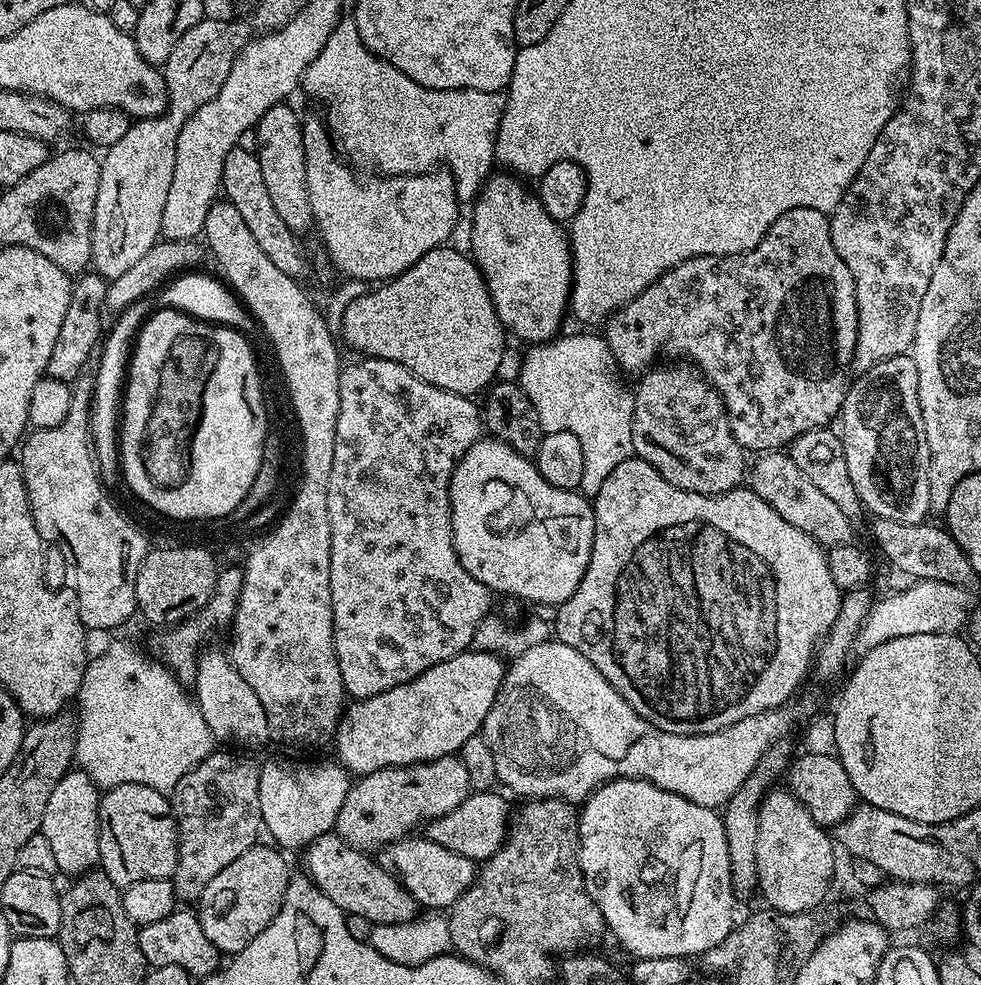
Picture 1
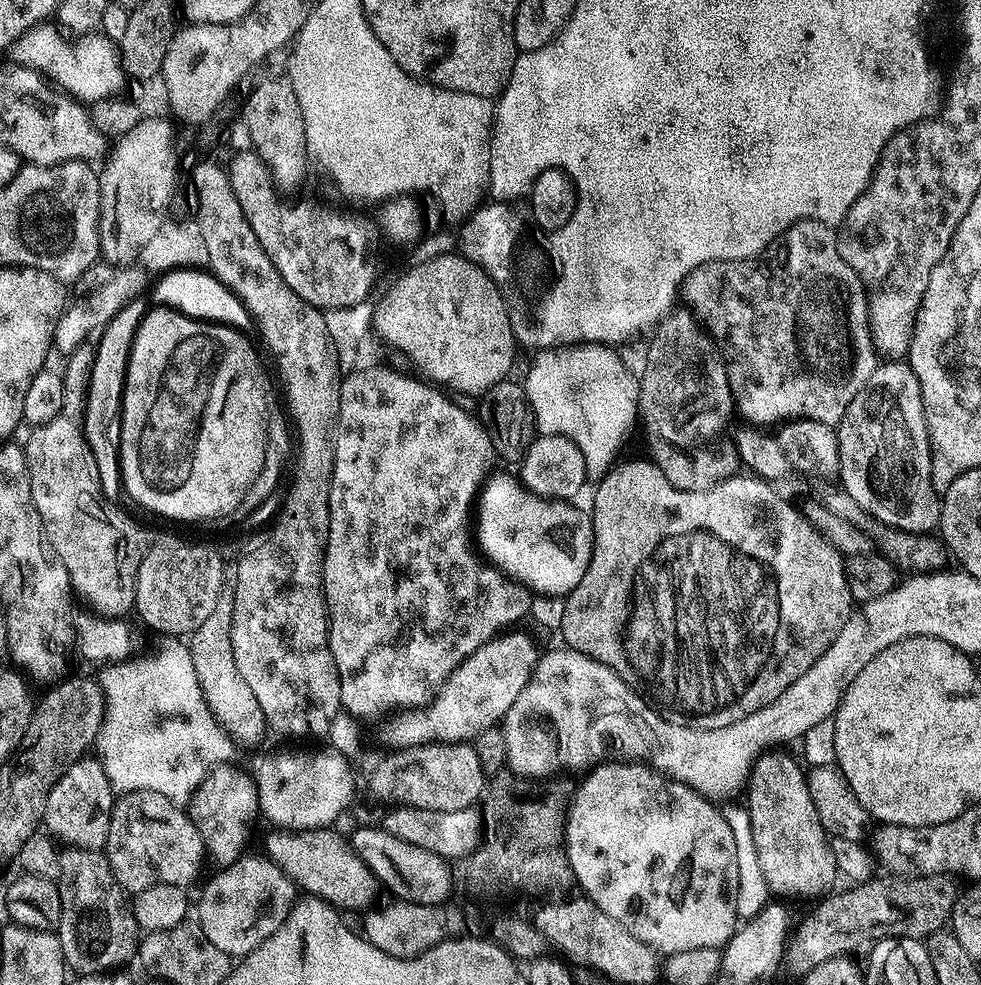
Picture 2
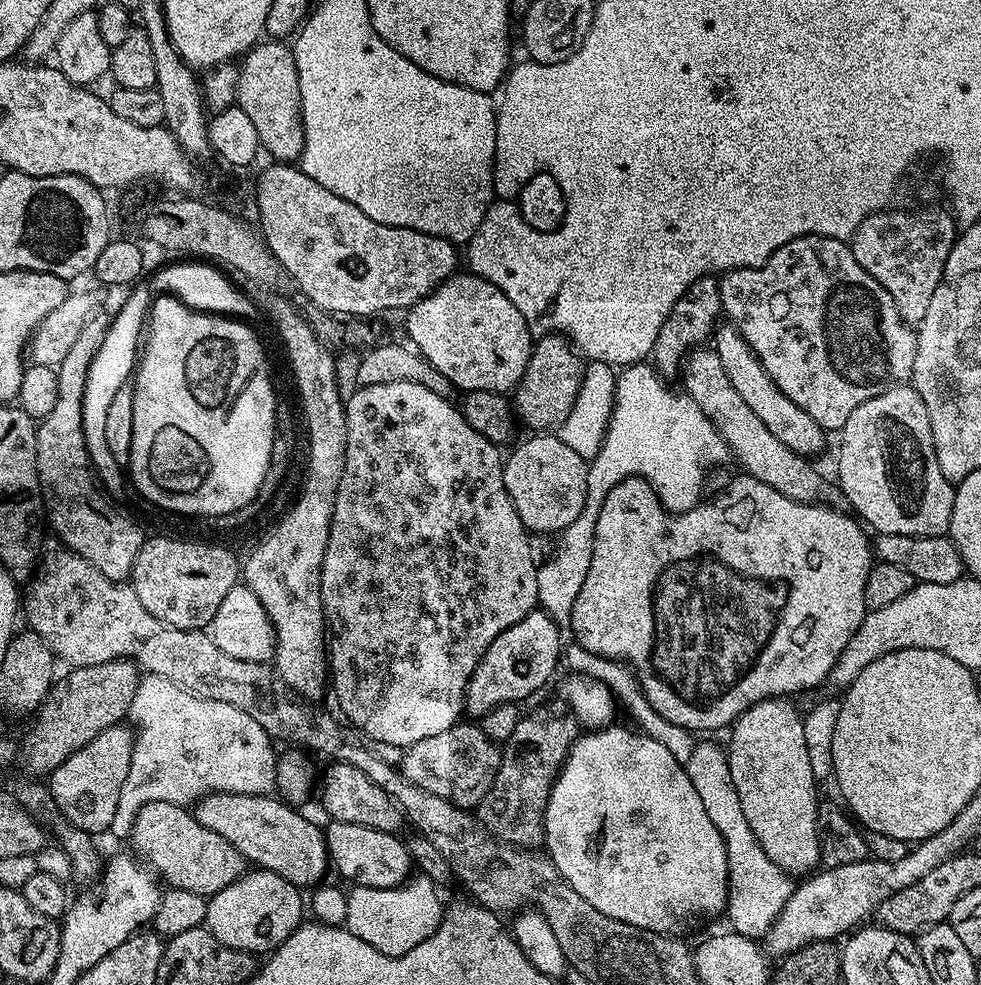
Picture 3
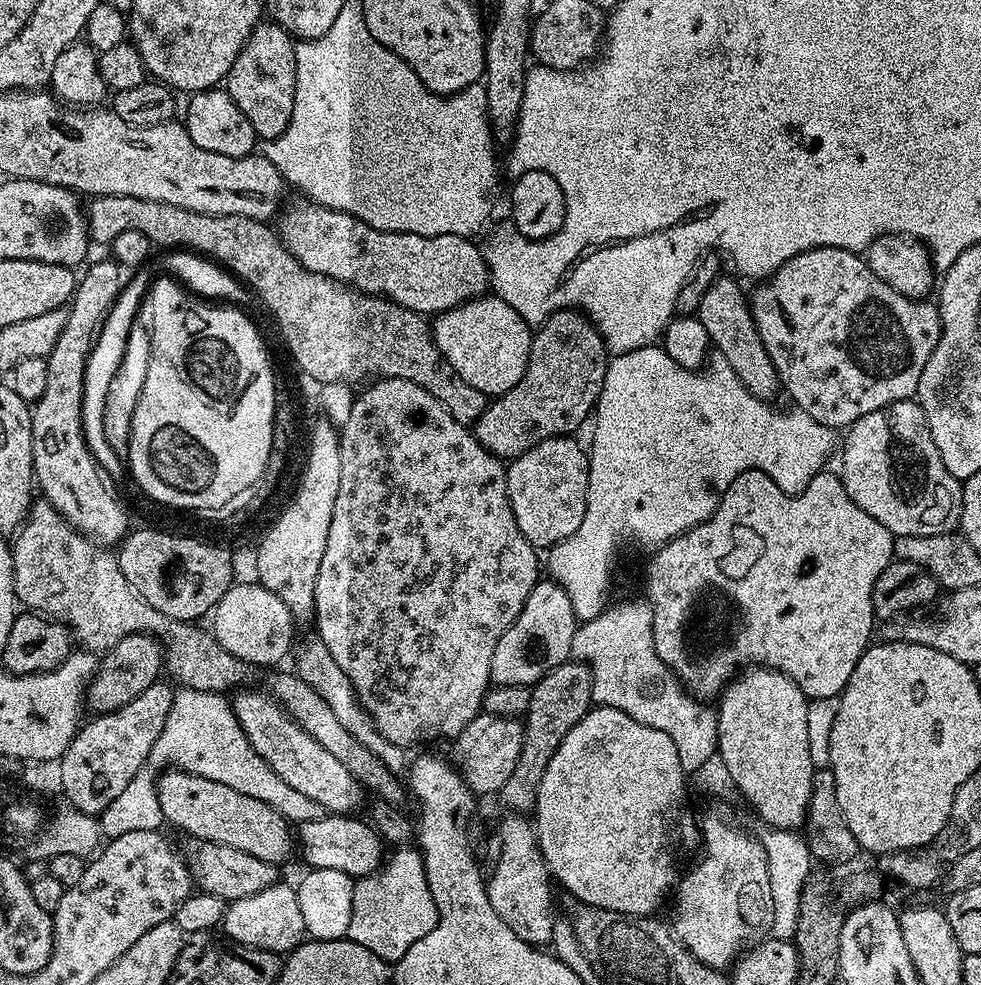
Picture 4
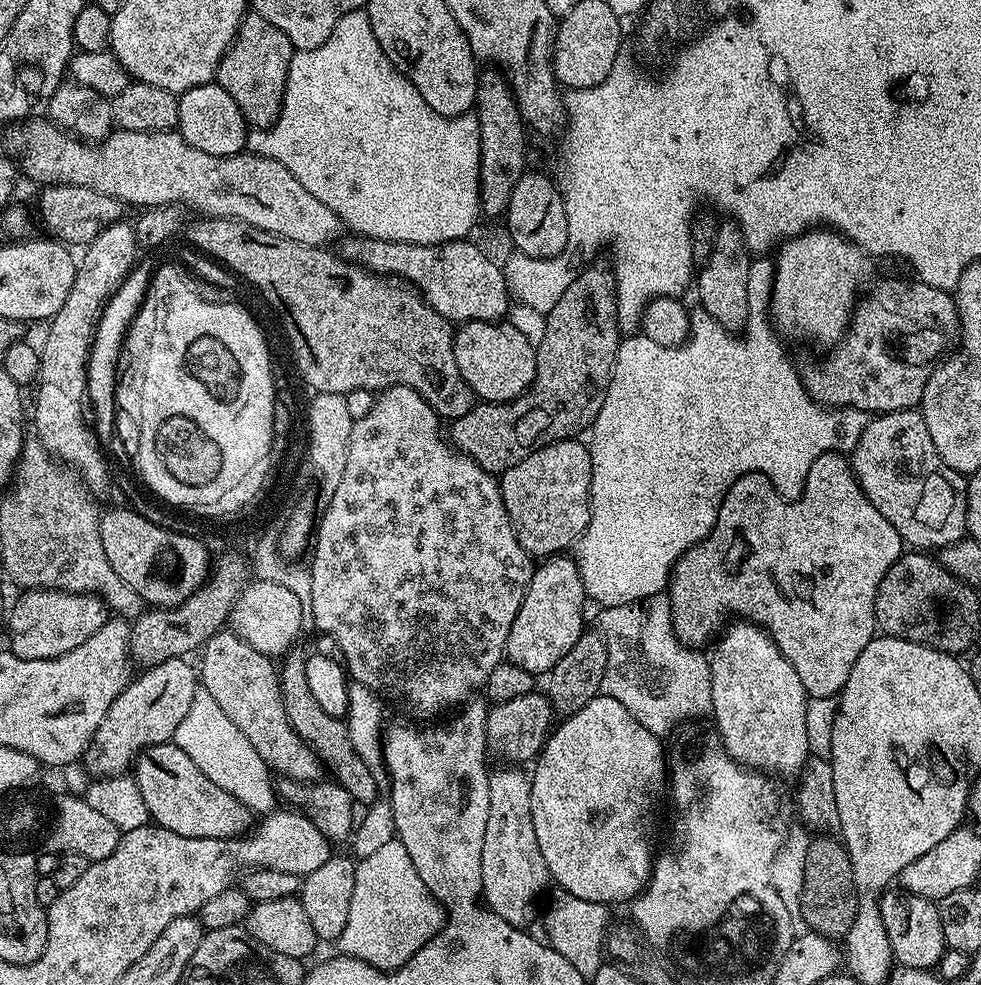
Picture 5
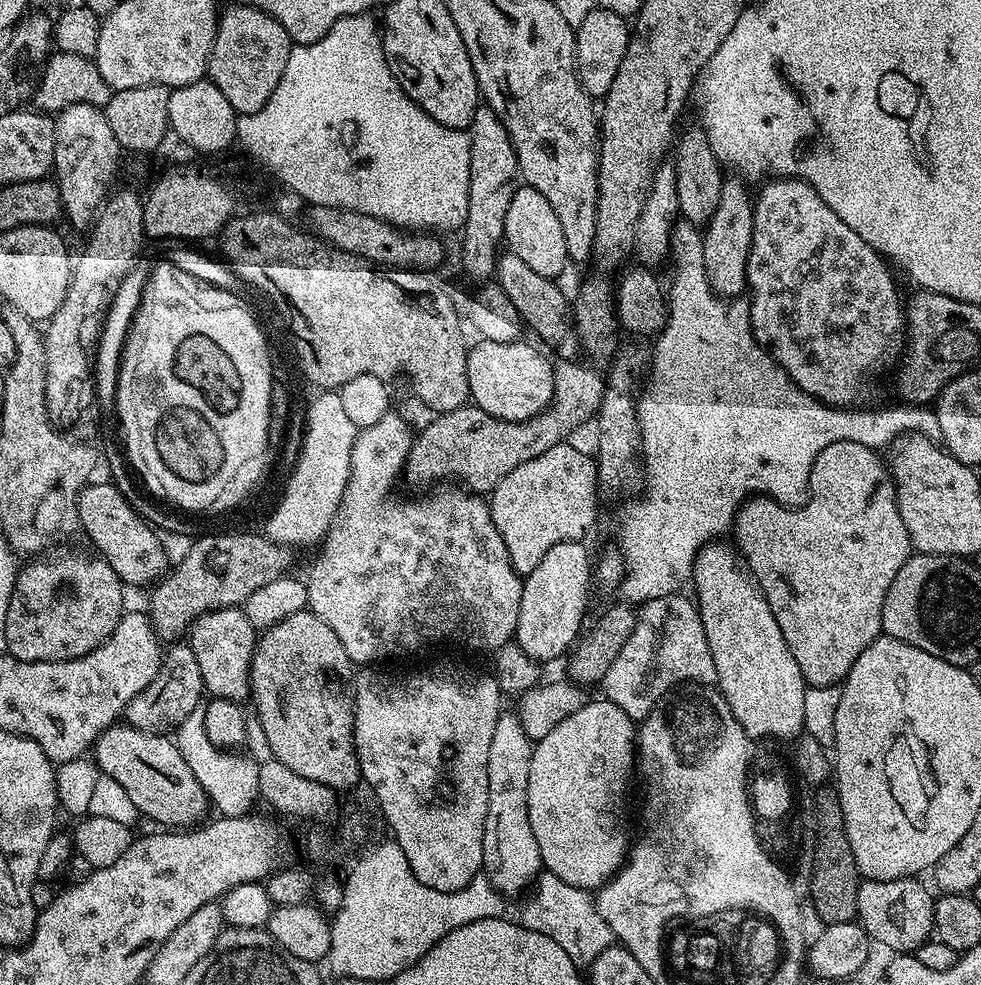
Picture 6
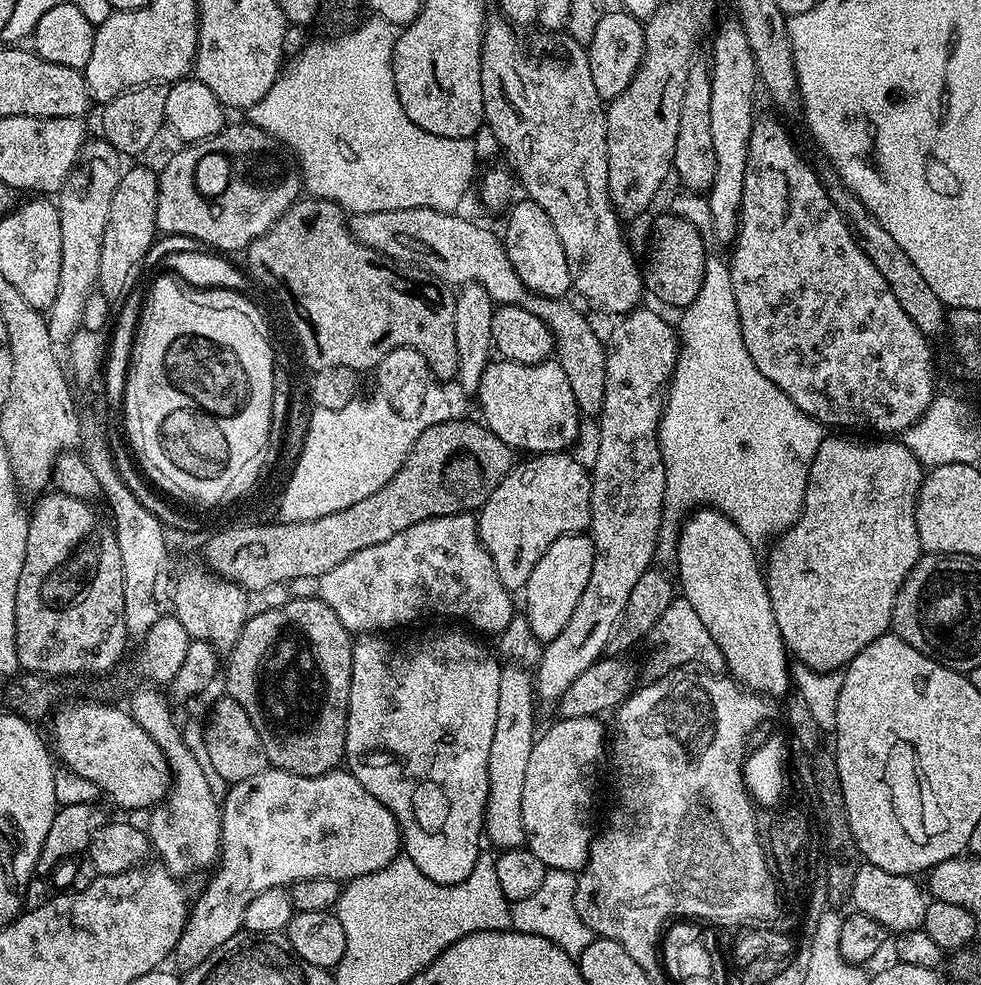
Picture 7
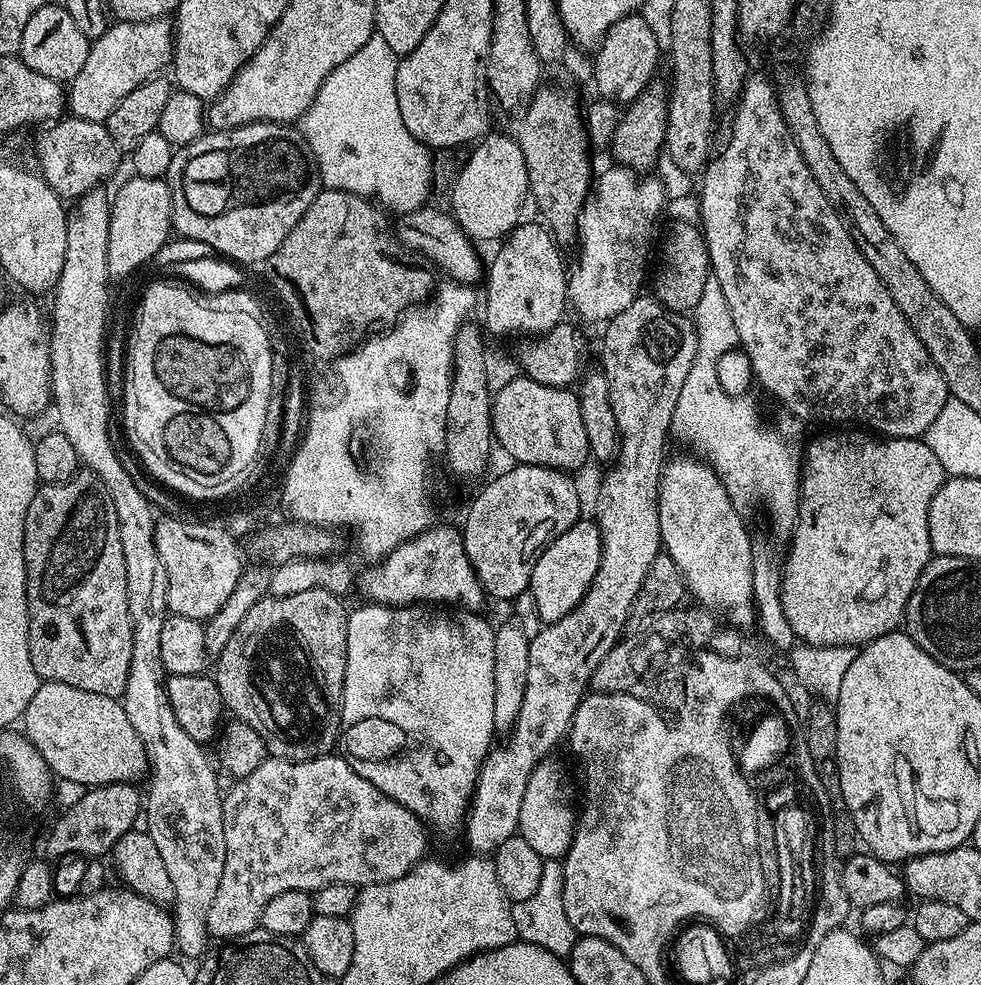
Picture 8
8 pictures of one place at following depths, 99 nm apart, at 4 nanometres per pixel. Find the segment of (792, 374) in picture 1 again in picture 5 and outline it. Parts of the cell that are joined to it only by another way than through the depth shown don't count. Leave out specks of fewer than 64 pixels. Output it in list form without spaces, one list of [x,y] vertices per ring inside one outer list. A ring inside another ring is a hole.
[[[915,278],[884,280],[878,284],[857,303],[847,336],[825,355],[828,356],[825,360],[802,368],[805,390],[825,408],[857,408],[869,414],[916,408],[930,374],[957,343],[960,315],[952,292],[943,292]]]

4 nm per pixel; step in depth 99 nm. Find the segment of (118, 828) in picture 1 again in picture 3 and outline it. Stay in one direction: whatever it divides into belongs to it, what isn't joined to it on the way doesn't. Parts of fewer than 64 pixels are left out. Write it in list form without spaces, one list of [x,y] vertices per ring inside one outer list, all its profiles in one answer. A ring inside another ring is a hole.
[[[150,802],[142,806],[142,810],[138,810],[138,818],[134,818],[130,843],[131,851],[139,854],[143,863],[168,888],[191,890],[205,898],[218,894],[218,890],[226,890],[226,886],[246,871],[243,854],[234,850],[222,834],[206,830],[206,826],[202,826],[183,804]]]

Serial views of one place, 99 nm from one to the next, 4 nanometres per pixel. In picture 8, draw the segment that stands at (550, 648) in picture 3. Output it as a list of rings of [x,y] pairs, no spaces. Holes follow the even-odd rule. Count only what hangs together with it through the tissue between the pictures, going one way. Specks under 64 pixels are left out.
[[[587,518],[577,520],[570,530],[566,530],[566,534],[558,534],[558,538],[546,546],[538,562],[534,562],[528,583],[528,591],[534,594],[534,602],[538,605],[538,614],[544,624],[553,624],[558,622],[558,618],[566,618],[566,614],[570,614],[570,610],[582,602],[590,582],[594,582],[594,574],[598,574],[601,554],[600,527]]]

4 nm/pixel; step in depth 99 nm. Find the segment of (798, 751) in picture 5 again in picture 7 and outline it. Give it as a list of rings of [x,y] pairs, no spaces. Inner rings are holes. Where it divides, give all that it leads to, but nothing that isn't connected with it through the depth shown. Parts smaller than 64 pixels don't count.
[[[697,508],[681,523],[676,538],[674,561],[680,571],[678,588],[683,599],[694,606],[698,618],[710,630],[710,638],[718,642],[727,675],[735,678],[747,691],[755,692],[765,698],[780,698],[790,688],[790,653],[784,647],[784,639],[778,630],[776,615],[770,602],[768,582],[762,571],[762,564],[756,561],[757,549],[734,526],[729,516],[723,516],[714,508]]]

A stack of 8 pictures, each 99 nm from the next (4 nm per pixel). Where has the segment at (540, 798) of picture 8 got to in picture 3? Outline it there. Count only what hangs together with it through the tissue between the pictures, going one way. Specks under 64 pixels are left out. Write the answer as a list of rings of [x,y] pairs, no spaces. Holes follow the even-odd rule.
[[[616,727],[585,731],[568,751],[566,762],[552,786],[552,793],[548,796],[543,843],[546,854],[566,883],[574,886],[574,890],[578,890],[578,894],[582,894],[582,898],[586,898],[586,902],[594,906],[594,910],[602,910],[602,914],[618,918],[618,922],[626,922],[630,926],[638,926],[651,932],[676,934],[683,924],[688,924],[691,920],[708,920],[711,916],[723,917],[728,907],[727,848],[718,827],[714,826],[705,807],[702,806],[702,799],[694,790],[694,783],[687,777],[685,765],[680,764],[678,758],[674,758],[674,754],[670,754],[670,750],[662,746],[662,742],[650,738],[645,732],[633,730],[631,727]]]

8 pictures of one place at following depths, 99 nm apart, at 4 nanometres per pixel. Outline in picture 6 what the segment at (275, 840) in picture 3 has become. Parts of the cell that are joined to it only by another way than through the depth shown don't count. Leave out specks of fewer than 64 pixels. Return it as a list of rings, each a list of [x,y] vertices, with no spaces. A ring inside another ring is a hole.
[[[117,722],[96,739],[94,759],[103,775],[114,778],[114,782],[118,782],[122,790],[126,790],[127,797],[130,802],[134,802],[141,817],[149,816],[156,823],[153,825],[163,826],[168,830],[184,830],[189,826],[199,825],[209,815],[210,798],[202,790],[198,778],[194,778],[194,770],[186,766],[186,758],[182,758],[179,743],[175,739],[168,739],[172,738],[158,732],[144,732],[127,722]]]

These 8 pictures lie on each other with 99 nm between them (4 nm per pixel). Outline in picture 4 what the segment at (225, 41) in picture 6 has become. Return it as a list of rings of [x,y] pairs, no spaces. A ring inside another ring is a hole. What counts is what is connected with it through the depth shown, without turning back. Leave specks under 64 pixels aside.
[[[261,22],[242,46],[226,77],[226,91],[242,110],[261,141],[278,138],[290,126],[296,93],[296,44],[285,28]]]

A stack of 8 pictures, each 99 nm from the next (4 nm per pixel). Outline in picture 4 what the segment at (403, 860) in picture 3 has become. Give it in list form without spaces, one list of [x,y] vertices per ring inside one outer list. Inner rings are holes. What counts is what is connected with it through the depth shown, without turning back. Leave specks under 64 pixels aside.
[[[325,814],[298,828],[298,852],[304,855],[309,869],[340,870],[353,878],[370,876],[382,863],[380,848],[382,841],[379,832],[367,819],[355,820],[352,814]]]

